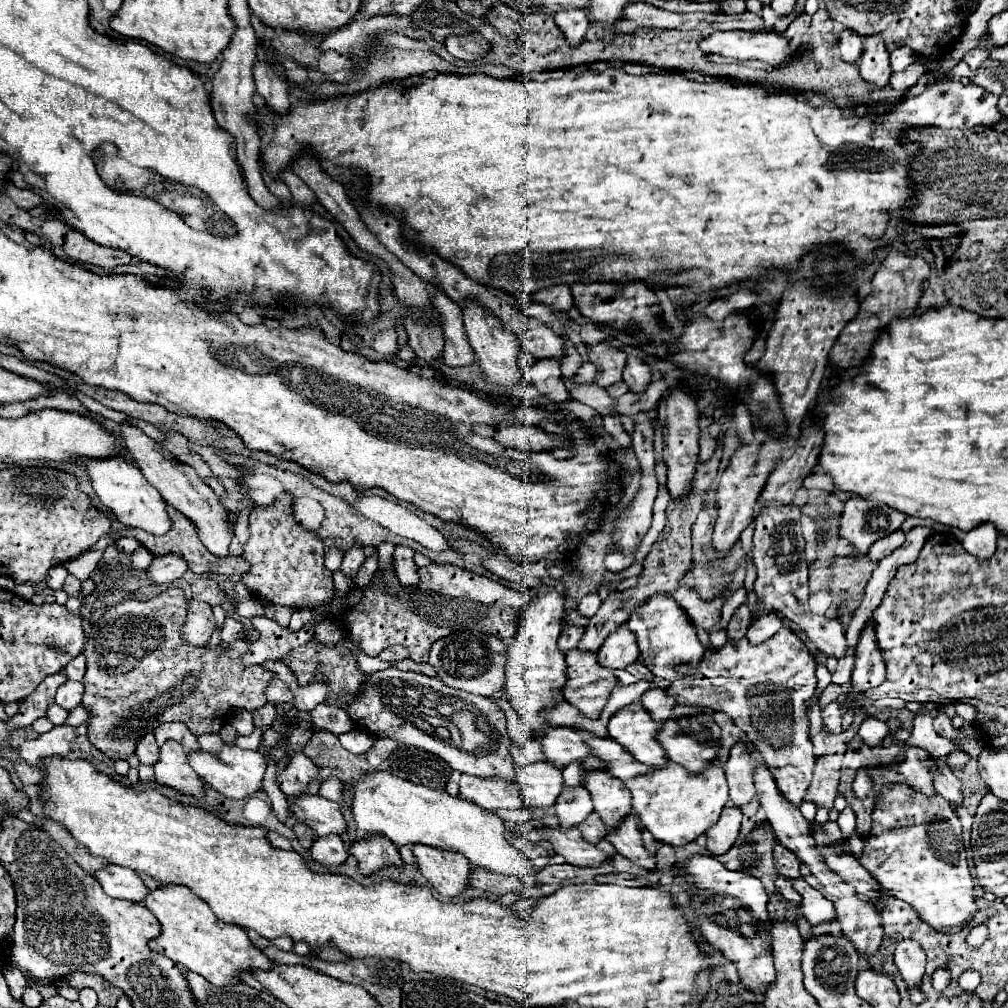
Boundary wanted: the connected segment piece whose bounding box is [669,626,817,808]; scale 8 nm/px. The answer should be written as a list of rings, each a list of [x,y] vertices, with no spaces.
[[[783,626],[773,638],[759,646],[751,646],[747,638],[727,642],[721,650],[707,650],[705,658],[693,666],[689,666],[689,674],[679,678],[669,686],[669,694],[677,698],[679,704],[685,706],[703,706],[715,712],[725,712],[731,720],[745,732],[745,736],[759,748],[763,758],[767,760],[769,772],[773,774],[779,792],[787,798],[793,806],[801,806],[805,800],[805,792],[811,784],[815,756],[813,756],[813,742],[809,738],[809,714],[807,702],[815,692],[817,676],[815,676],[815,656],[807,650],[807,646],[799,640],[799,636]]]

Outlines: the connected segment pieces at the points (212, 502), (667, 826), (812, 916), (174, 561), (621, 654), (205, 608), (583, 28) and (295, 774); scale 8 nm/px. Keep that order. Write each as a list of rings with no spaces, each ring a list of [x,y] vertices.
[[[123,422],[123,424],[119,424],[119,430],[121,430],[121,436],[127,444],[129,456],[133,458],[133,462],[137,462],[137,468],[143,472],[143,476],[159,490],[163,500],[169,506],[173,506],[175,510],[179,510],[183,516],[187,516],[197,526],[201,542],[215,556],[229,556],[229,544],[231,544],[231,538],[233,538],[233,528],[229,526],[229,512],[219,502],[215,492],[197,476],[197,472],[191,466],[175,462],[161,444],[153,442],[139,428]]]
[[[585,730],[577,732],[587,738],[593,754],[597,754],[607,764],[609,772],[615,774],[615,778],[621,778],[621,782],[629,788],[637,818],[661,844],[685,846],[717,824],[717,818],[721,816],[721,810],[727,802],[727,780],[721,764],[715,762],[701,774],[689,774],[683,766],[677,766],[675,762],[651,770],[651,766],[633,760],[633,756],[625,752],[623,746],[619,746],[613,738],[595,738],[591,732]]]
[[[797,880],[793,882],[793,886],[803,896],[803,916],[811,926],[835,920],[833,902],[829,902],[819,890],[809,886],[807,882],[797,882]]]
[[[169,554],[169,560],[153,558],[149,566],[149,580],[155,584],[171,584],[173,580],[181,578],[187,572],[187,562],[181,556]]]
[[[621,624],[601,646],[597,652],[597,660],[605,668],[627,668],[639,658],[639,646],[635,642],[635,634]]]
[[[189,600],[187,620],[181,628],[183,642],[189,646],[205,646],[215,630],[215,618],[211,606],[201,600]]]
[[[565,6],[565,8],[559,8],[553,18],[555,18],[557,26],[563,30],[563,34],[567,36],[571,46],[581,44],[581,40],[585,38],[587,30],[589,30],[589,16],[585,10]]]
[[[299,752],[291,758],[291,764],[283,768],[283,774],[277,778],[277,784],[281,792],[287,796],[305,794],[309,784],[315,780],[317,772],[319,772],[319,766],[311,758]]]

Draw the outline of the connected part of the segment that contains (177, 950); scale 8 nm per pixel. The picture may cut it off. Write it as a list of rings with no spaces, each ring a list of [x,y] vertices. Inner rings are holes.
[[[181,884],[161,886],[145,898],[145,906],[161,922],[161,936],[151,940],[149,946],[155,952],[177,962],[183,970],[201,974],[219,988],[235,986],[237,982],[241,982],[241,972],[273,968],[273,960],[265,958],[265,954],[261,954],[251,944],[245,928],[221,922],[209,908],[209,904],[201,900],[197,894],[193,894],[187,886]]]

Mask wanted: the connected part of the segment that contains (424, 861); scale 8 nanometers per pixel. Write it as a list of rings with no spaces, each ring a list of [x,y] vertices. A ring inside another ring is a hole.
[[[421,844],[413,846],[413,854],[421,874],[441,896],[457,898],[469,886],[471,864],[461,854]]]

